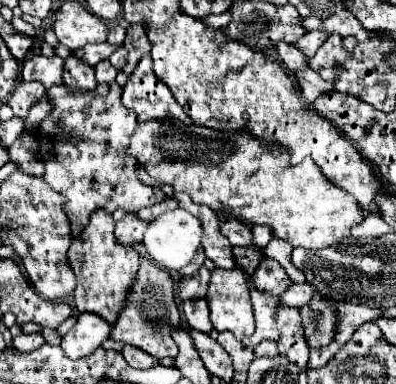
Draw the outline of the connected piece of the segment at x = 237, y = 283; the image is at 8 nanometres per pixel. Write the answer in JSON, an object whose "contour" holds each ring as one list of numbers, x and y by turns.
{"contour":[[210,278,206,302,218,332,232,332,238,340,254,332,254,310,246,278]]}

